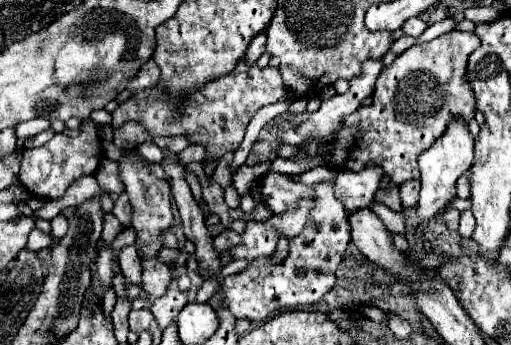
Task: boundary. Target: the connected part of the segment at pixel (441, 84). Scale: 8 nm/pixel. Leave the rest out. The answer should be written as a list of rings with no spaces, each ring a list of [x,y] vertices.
[[[452,30],[452,32],[446,32],[446,34],[438,36],[438,38],[432,40],[432,42],[424,42],[424,44],[418,44],[418,46],[408,48],[408,50],[402,52],[390,66],[386,66],[386,68],[382,70],[382,74],[378,76],[378,80],[376,80],[376,88],[374,88],[374,94],[372,94],[372,106],[368,106],[368,108],[366,108],[366,106],[360,106],[354,114],[344,116],[342,126],[340,126],[340,130],[332,136],[332,142],[330,142],[330,144],[326,144],[326,142],[304,142],[304,144],[300,144],[300,154],[294,156],[294,158],[290,158],[290,160],[296,160],[296,158],[308,158],[308,160],[322,162],[322,164],[326,164],[326,166],[330,166],[330,168],[336,168],[336,170],[350,170],[350,172],[360,172],[360,170],[364,170],[366,162],[372,160],[372,162],[376,162],[376,164],[390,176],[390,180],[392,180],[396,186],[400,186],[400,184],[404,184],[404,182],[408,182],[408,180],[416,180],[420,177],[417,162],[418,154],[424,152],[424,150],[428,150],[428,148],[436,142],[436,138],[440,138],[440,136],[444,134],[448,122],[450,122],[454,116],[462,116],[466,122],[474,116],[474,110],[476,110],[476,104],[474,104],[474,92],[472,92],[472,88],[470,88],[470,84],[466,82],[464,76],[466,76],[466,62],[468,62],[468,56],[470,56],[478,46],[480,46],[480,40],[478,40],[478,36],[476,36],[474,32],[456,32],[456,30]]]

